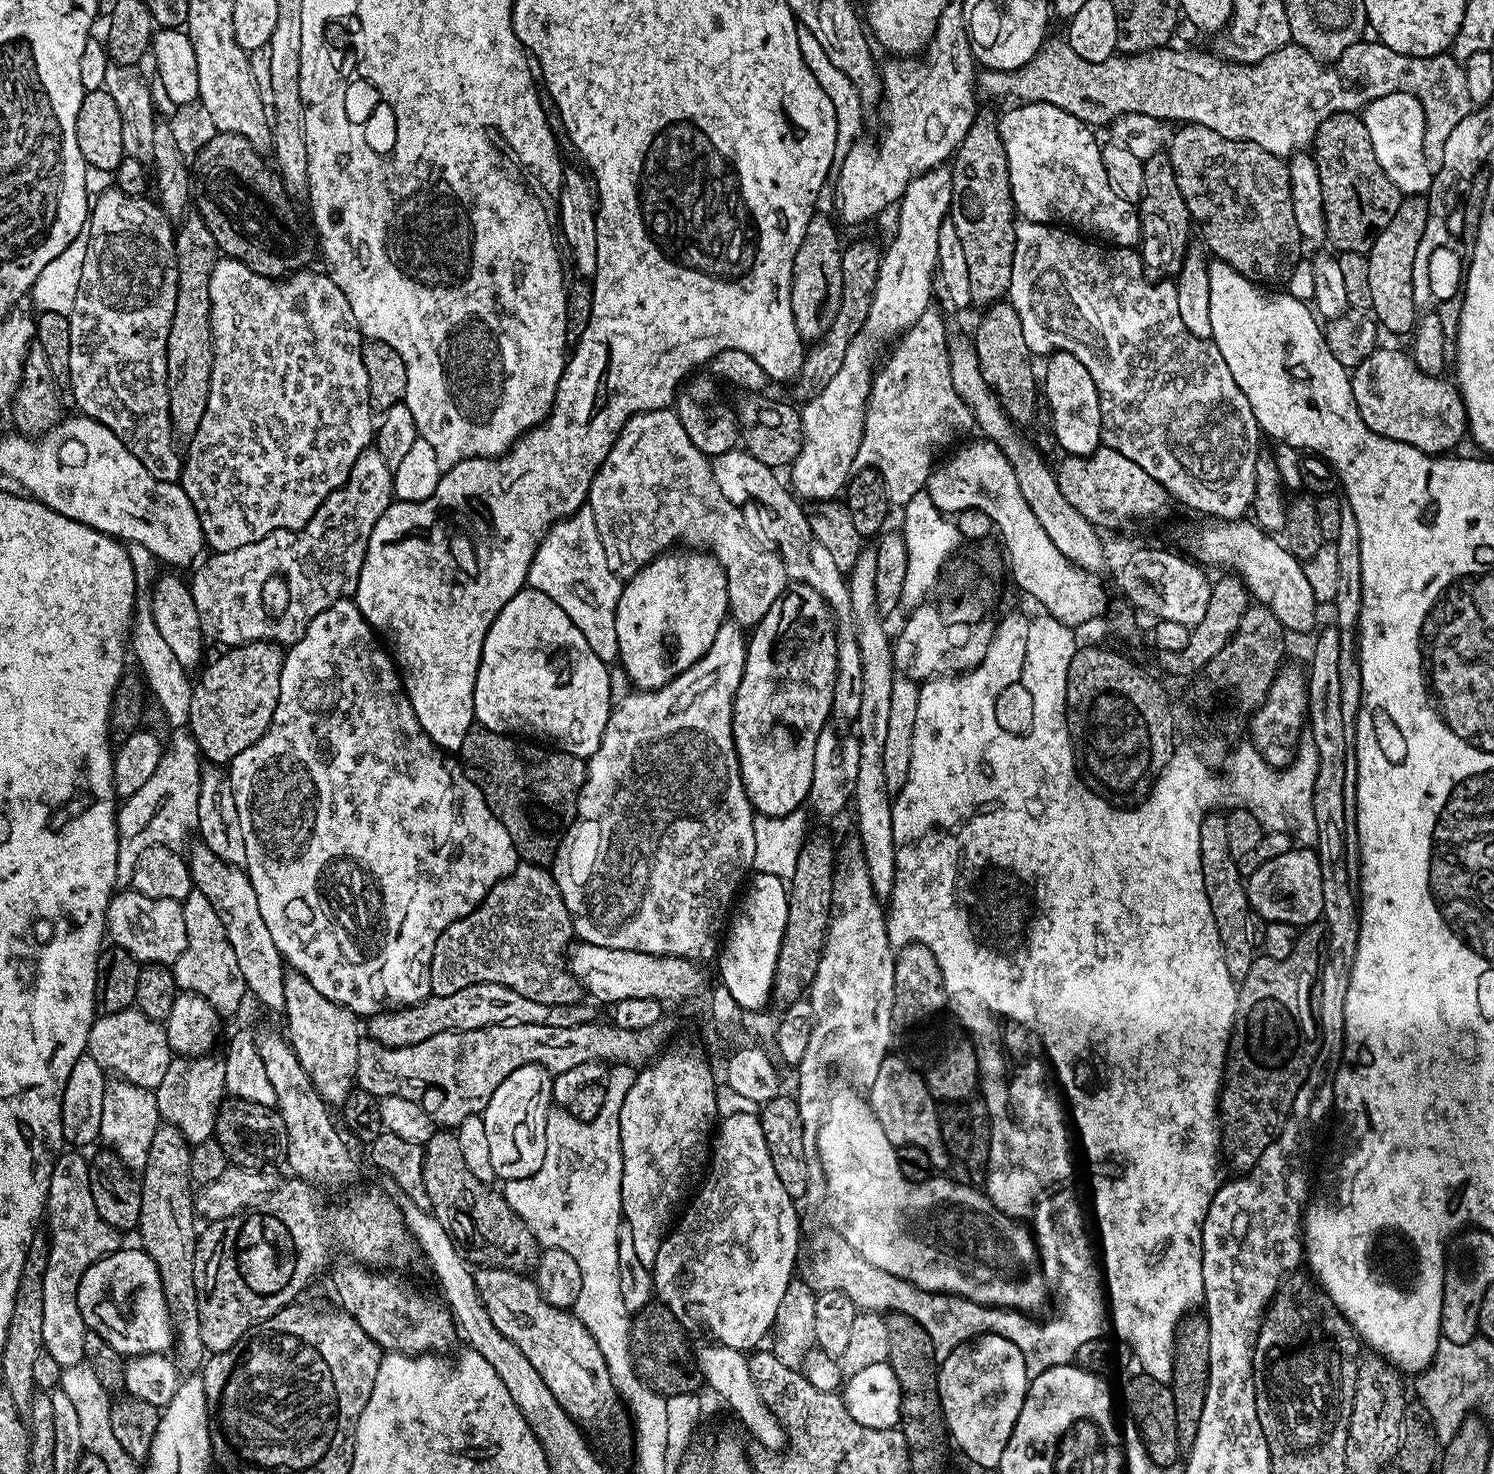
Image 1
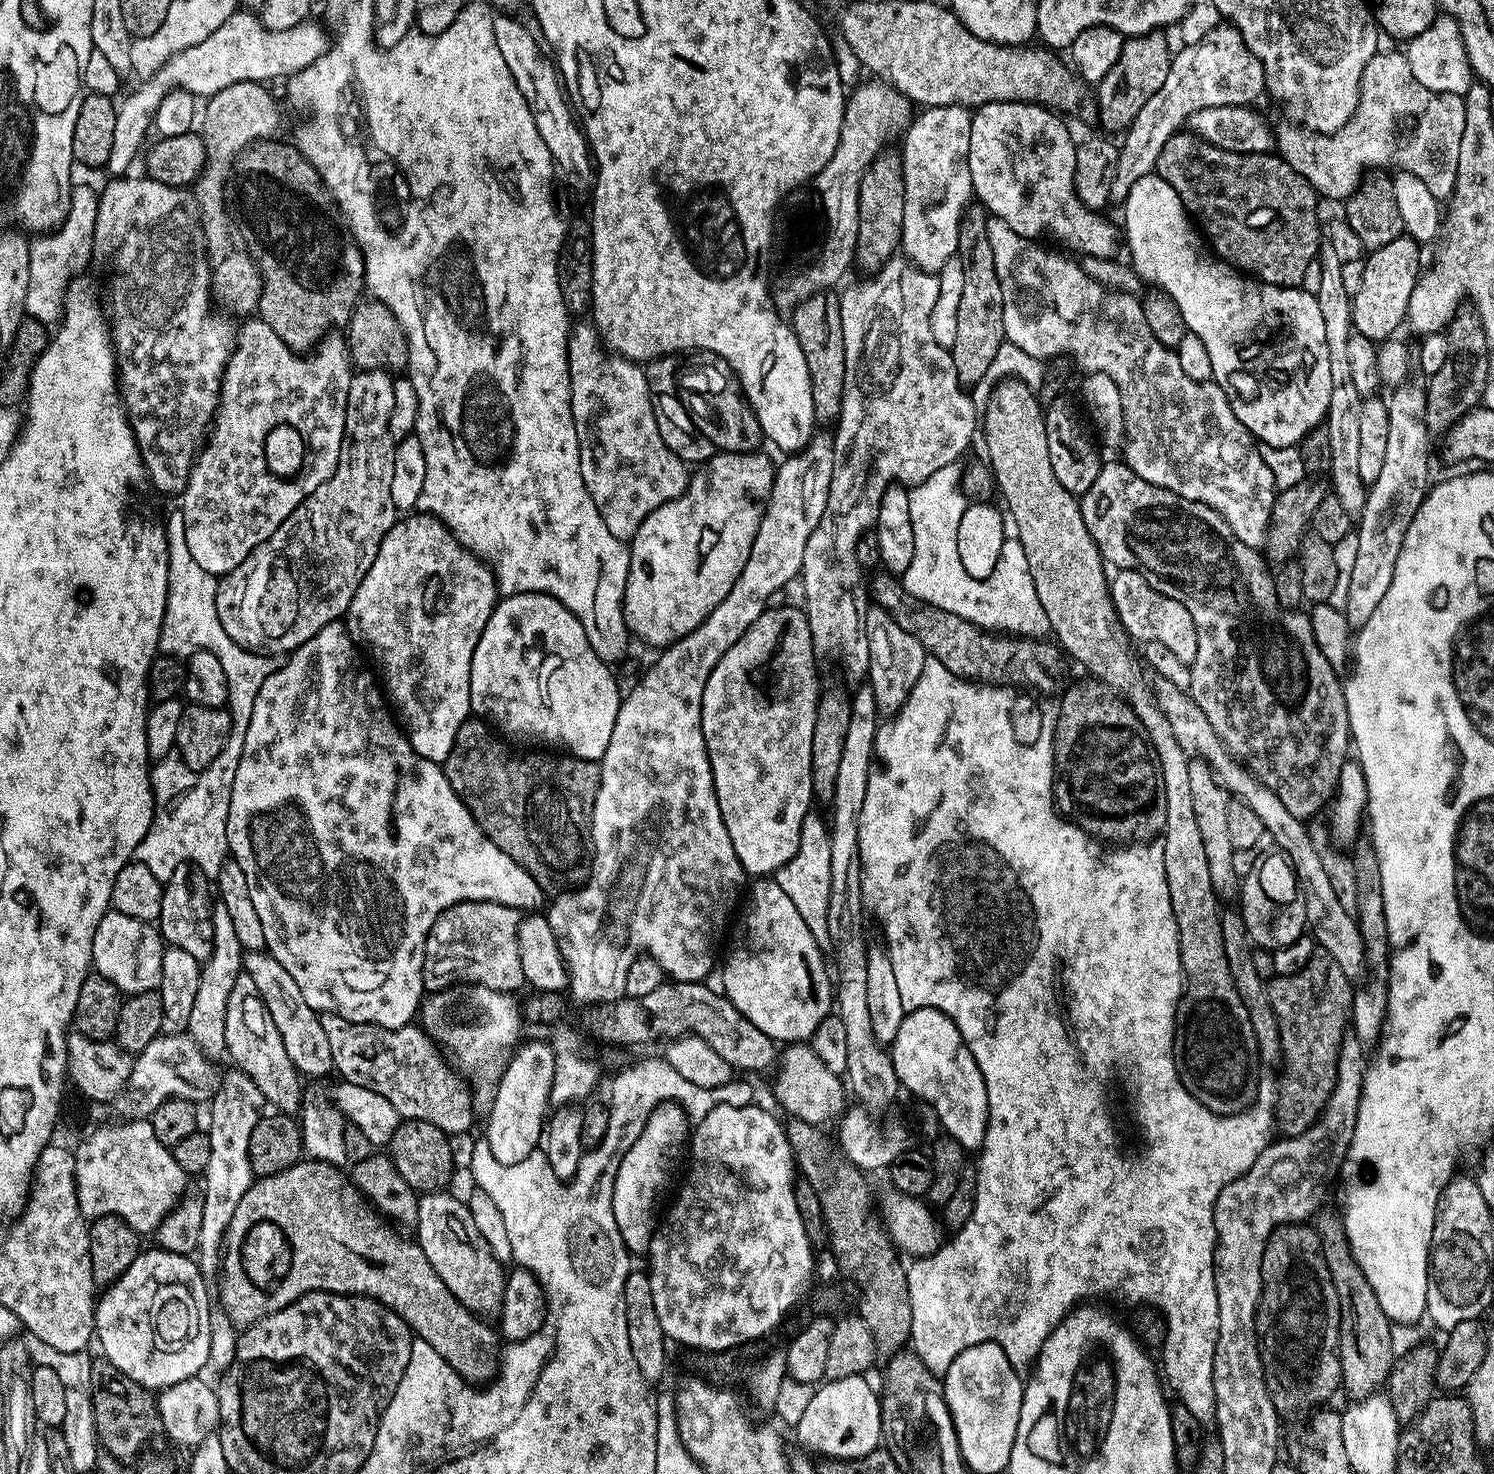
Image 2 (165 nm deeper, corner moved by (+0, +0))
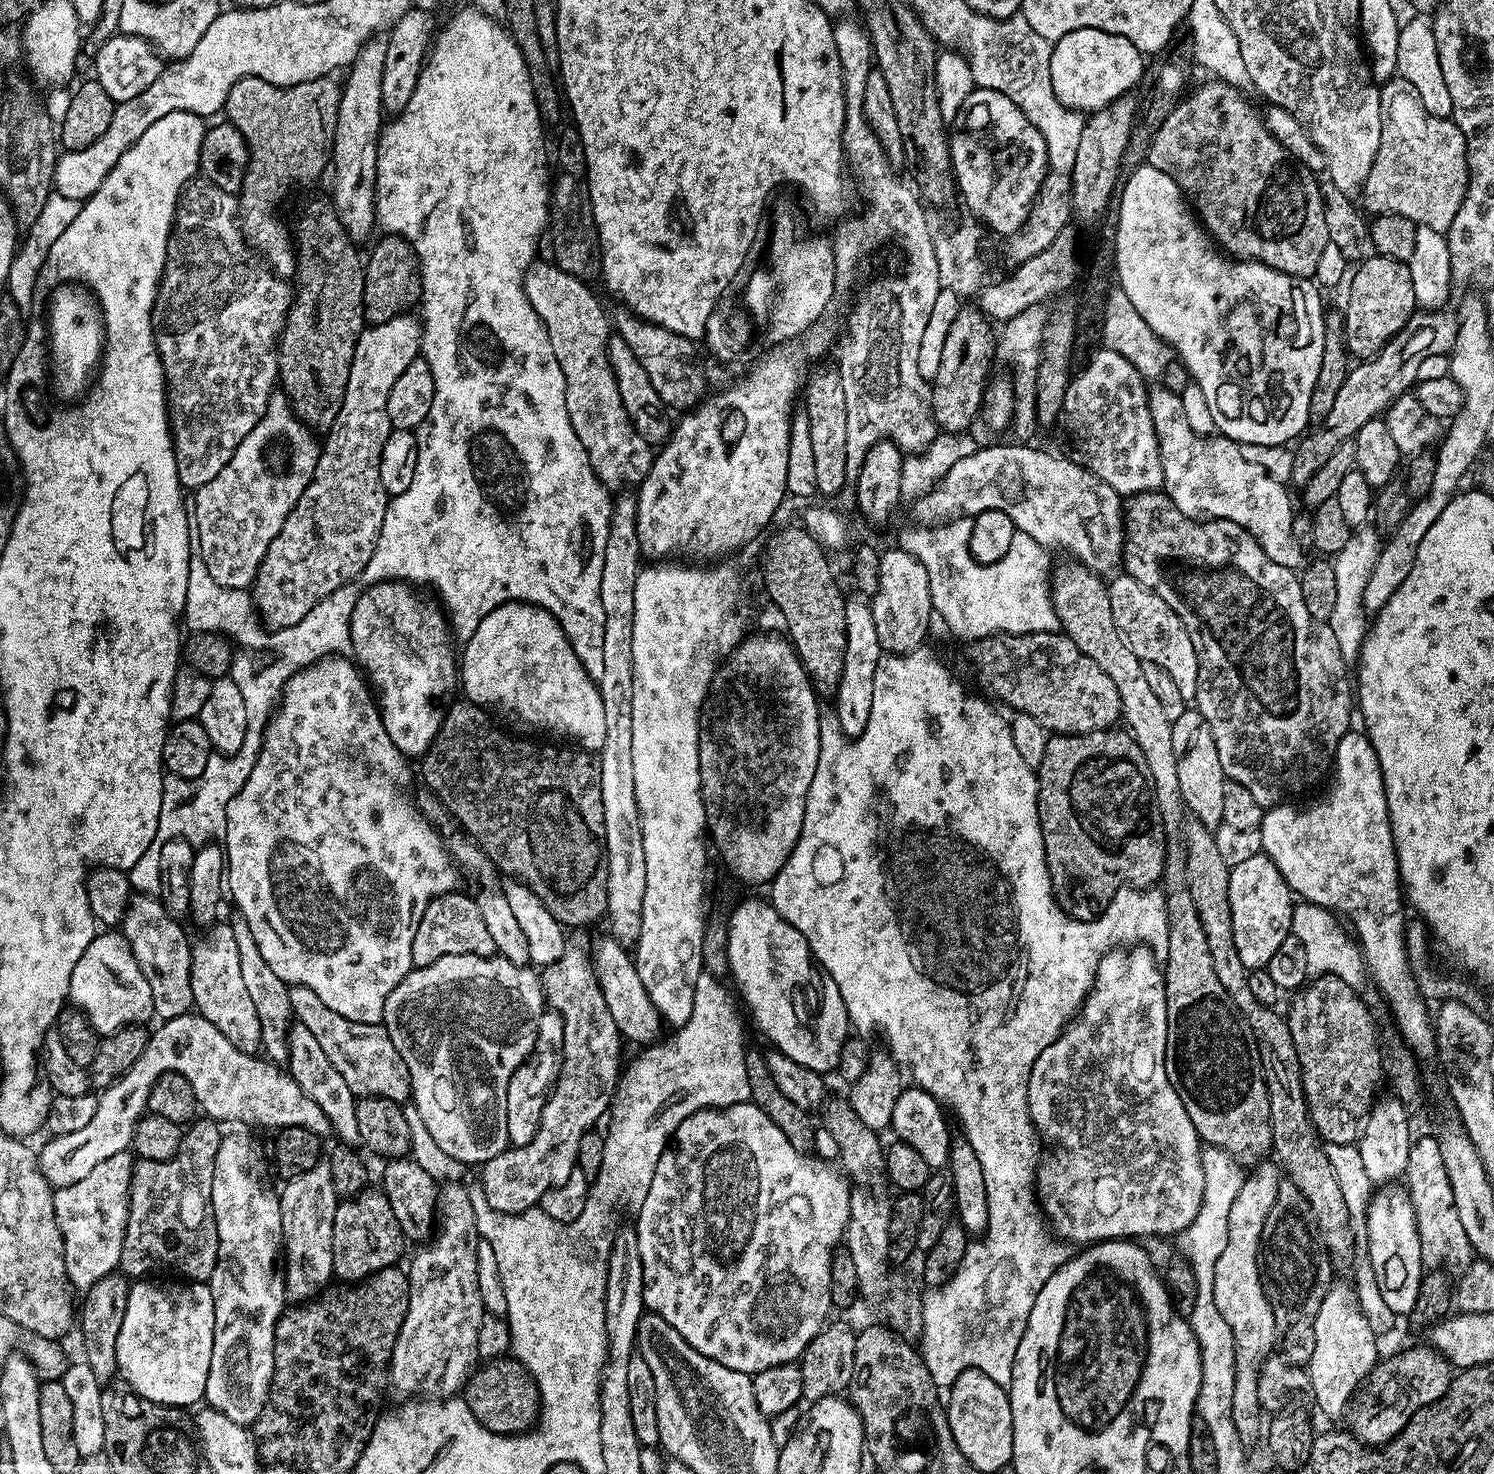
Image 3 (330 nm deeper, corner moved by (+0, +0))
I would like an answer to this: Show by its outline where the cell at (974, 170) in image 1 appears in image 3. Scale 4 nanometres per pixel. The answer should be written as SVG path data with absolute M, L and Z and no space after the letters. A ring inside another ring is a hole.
M961 307L960 312L950 325L950 334L946 334L946 346L942 346L942 363L938 366L938 374L931 380L932 386L932 413L936 419L937 429L941 433L967 433L972 424L978 420L984 403L984 390L988 366L994 362L994 353L997 351L997 337L992 334L993 325L980 311L979 307Z

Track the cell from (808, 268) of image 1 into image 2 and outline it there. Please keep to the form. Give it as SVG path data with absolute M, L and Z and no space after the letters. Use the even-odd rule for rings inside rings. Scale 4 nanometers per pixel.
M825 290L816 292L809 300L800 301L791 309L790 323L796 332L798 346L802 346L802 354L806 354L806 366L810 370L810 394L814 394L814 414L821 425L831 425L840 419L846 382L846 350L842 342L839 295L835 291Z

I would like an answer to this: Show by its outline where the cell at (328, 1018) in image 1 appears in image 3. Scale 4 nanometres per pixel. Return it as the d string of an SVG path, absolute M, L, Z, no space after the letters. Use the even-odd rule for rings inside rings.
M319 1162L313 1166L306 1174L298 1174L293 1180L284 1180L282 1186L284 1189L279 1189L278 1199L280 1201L280 1217L282 1218L282 1234L284 1239L282 1241L282 1275L284 1278L284 1294L289 1301L292 1302L308 1302L320 1295L329 1287L330 1281L333 1279L334 1273L332 1267L334 1266L334 1254L332 1253L332 1243L334 1242L334 1210L338 1203L338 1197L334 1190L334 1182L330 1182L330 1166L327 1162Z

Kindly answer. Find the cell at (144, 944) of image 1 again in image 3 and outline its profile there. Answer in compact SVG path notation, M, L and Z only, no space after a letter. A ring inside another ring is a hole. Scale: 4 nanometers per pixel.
M101 931L86 946L86 954L78 958L74 974L70 974L68 1000L85 1018L97 1034L107 1034L128 1024L147 1025L154 1016L154 998L150 998L150 982L138 966L123 931Z

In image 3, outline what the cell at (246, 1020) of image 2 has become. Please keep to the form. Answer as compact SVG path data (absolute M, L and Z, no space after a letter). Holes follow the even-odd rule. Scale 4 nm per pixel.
M217 922L207 929L208 932L200 941L192 944L192 969L190 970L190 986L192 987L192 1003L195 1011L214 1026L218 1026L218 1030L222 1030L222 1034L226 1034L226 1038L230 1038L230 1042L234 1042L234 1046L238 1046L238 1050L252 1054L260 1048L260 1023L258 1022L258 1010L254 1010L254 1002L250 1002L250 994L246 991L246 985L242 979L242 969L238 962L238 942L234 942L234 930L231 923Z

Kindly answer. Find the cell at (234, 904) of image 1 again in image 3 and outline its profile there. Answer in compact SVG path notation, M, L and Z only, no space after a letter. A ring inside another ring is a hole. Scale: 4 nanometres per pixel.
M299 1022L293 1023L288 1029L288 1062L286 1071L289 1076L302 1086L302 1090L326 1114L331 1131L340 1135L339 1139L349 1146L360 1144L360 1135L358 1134L358 1118L356 1117L357 1095L346 1086L346 1078L334 1070L330 1058L326 1058L326 1050L318 1046L318 1038L306 1030Z

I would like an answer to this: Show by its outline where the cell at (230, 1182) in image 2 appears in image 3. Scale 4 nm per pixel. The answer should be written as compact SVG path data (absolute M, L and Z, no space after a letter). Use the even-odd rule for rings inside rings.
M225 1133L218 1148L217 1158L214 1158L214 1182L212 1183L212 1209L214 1210L214 1222L218 1234L218 1258L212 1271L212 1276L206 1281L212 1289L214 1298L214 1350L210 1354L210 1374L206 1378L206 1390L204 1400L207 1407L214 1411L221 1412L230 1418L231 1421L245 1426L255 1425L257 1418L262 1414L264 1404L268 1400L268 1391L272 1389L272 1374L274 1372L274 1338L276 1337L276 1323L280 1320L281 1312L286 1308L286 1297L284 1294L284 1278L278 1271L278 1257L282 1252L282 1218L280 1217L280 1201L277 1193L267 1192L260 1185L260 1176L256 1173L256 1150L251 1138L242 1133Z

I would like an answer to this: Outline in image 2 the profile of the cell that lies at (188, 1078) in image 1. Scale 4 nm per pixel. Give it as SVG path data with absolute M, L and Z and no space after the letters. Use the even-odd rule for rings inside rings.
M213 903L210 935L212 949L208 959L203 961L198 978L198 995L194 998L194 1007L190 1013L187 1035L197 1044L204 1055L209 1058L223 1057L226 1046L226 1002L230 998L230 990L234 990L236 977L241 975L246 949L238 942L238 934L234 934L234 922L230 922L230 914L222 903Z

